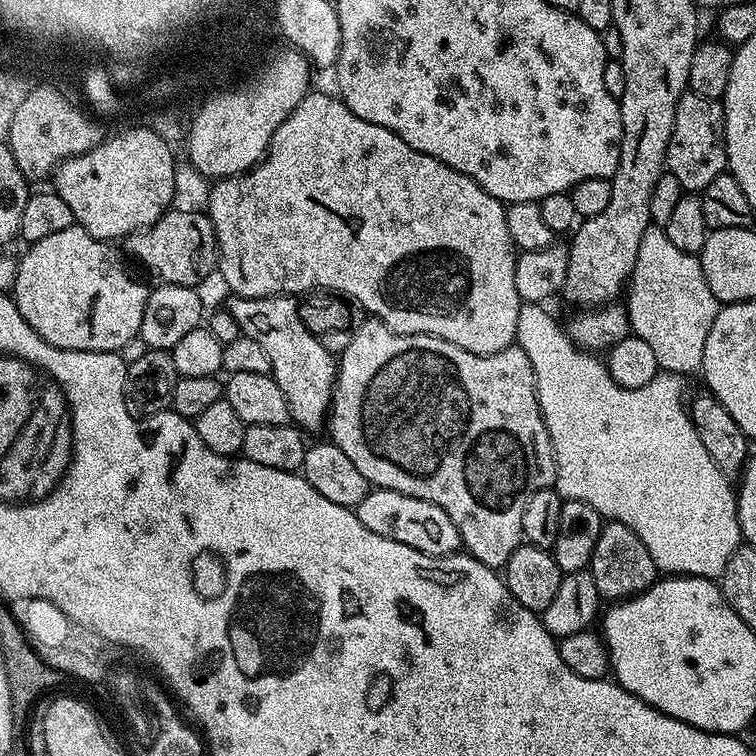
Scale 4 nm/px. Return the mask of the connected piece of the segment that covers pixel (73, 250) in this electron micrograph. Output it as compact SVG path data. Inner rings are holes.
M73 226L58 230L58 234L50 234L50 238L42 238L36 244L28 244L28 253L19 257L10 295L18 306L18 314L22 314L50 346L75 352L120 352L139 337L149 285L132 280L123 258L108 248L111 247L105 241L94 238L85 228Z

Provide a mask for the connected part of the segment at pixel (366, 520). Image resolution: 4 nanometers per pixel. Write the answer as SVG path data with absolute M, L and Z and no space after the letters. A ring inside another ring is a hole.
M373 487L366 494L366 498L356 504L354 511L358 522L362 522L366 530L374 530L374 534L382 534L382 538L402 542L402 546L410 546L422 554L455 556L461 551L458 526L454 526L454 522L450 522L450 514L446 514L446 510L442 510L442 506L434 502Z

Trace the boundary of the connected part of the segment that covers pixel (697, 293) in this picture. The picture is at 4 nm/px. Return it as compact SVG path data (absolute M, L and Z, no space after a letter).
M649 225L638 244L638 258L632 267L632 275L629 276L625 298L624 309L628 315L629 329L653 348L661 371L683 376L690 375L690 372L697 373L701 366L706 337L720 309L719 301L706 286L699 257L695 253L679 250L667 238L663 227Z

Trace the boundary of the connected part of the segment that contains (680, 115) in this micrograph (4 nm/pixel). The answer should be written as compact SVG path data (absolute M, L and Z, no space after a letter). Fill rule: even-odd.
M685 90L680 95L674 114L674 130L668 143L666 170L678 178L685 193L699 194L706 186L710 186L710 182L714 182L714 178L718 178L718 174L726 171L727 166L723 103Z

